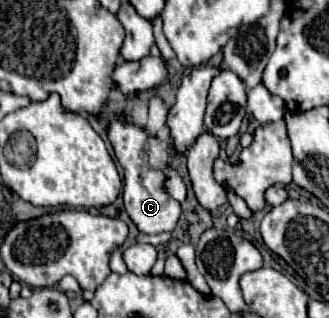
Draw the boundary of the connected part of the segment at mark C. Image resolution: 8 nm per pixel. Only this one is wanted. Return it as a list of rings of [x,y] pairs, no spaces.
[[[118,117],[110,123],[108,139],[124,169],[124,207],[132,223],[144,235],[172,231],[180,217],[180,203],[174,201],[162,187],[166,181],[162,167],[170,163],[170,145],[162,143],[158,137],[150,137],[144,129],[138,129]]]

